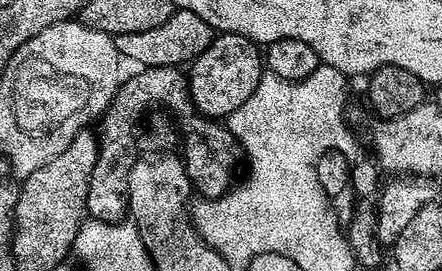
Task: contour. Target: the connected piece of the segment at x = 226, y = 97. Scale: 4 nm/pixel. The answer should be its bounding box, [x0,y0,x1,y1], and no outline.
[185,32,265,120]

